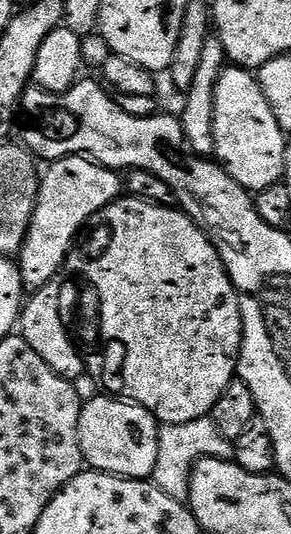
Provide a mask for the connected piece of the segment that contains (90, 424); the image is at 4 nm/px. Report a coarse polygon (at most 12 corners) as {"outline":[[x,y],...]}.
{"outline":[[84,402],[83,462],[150,480],[161,424],[139,404]]}

